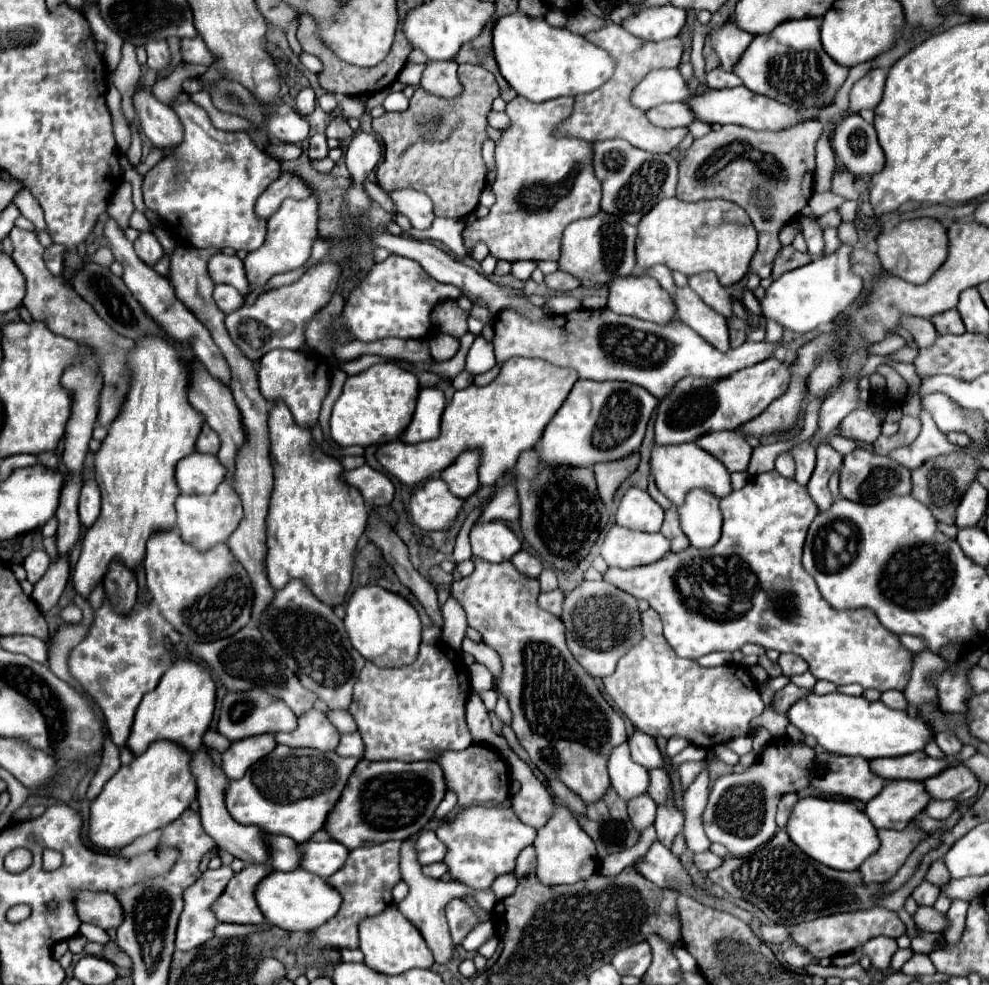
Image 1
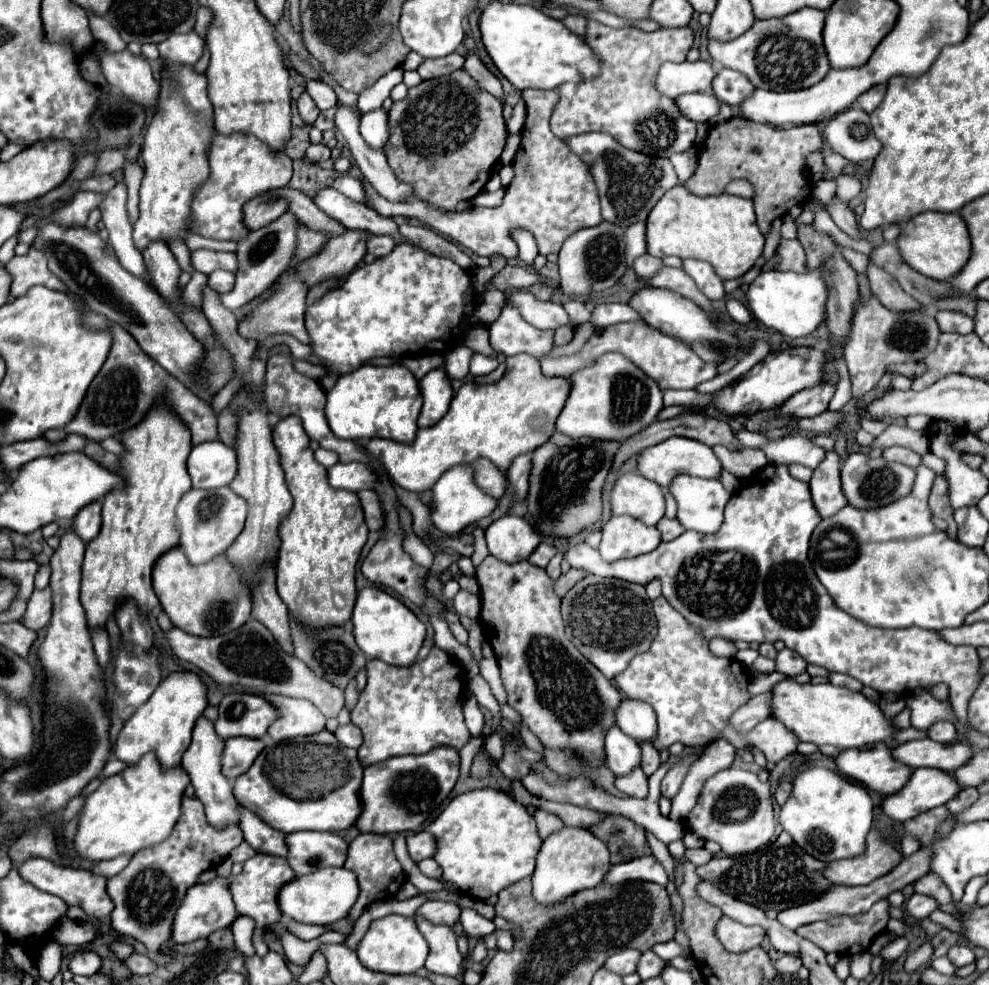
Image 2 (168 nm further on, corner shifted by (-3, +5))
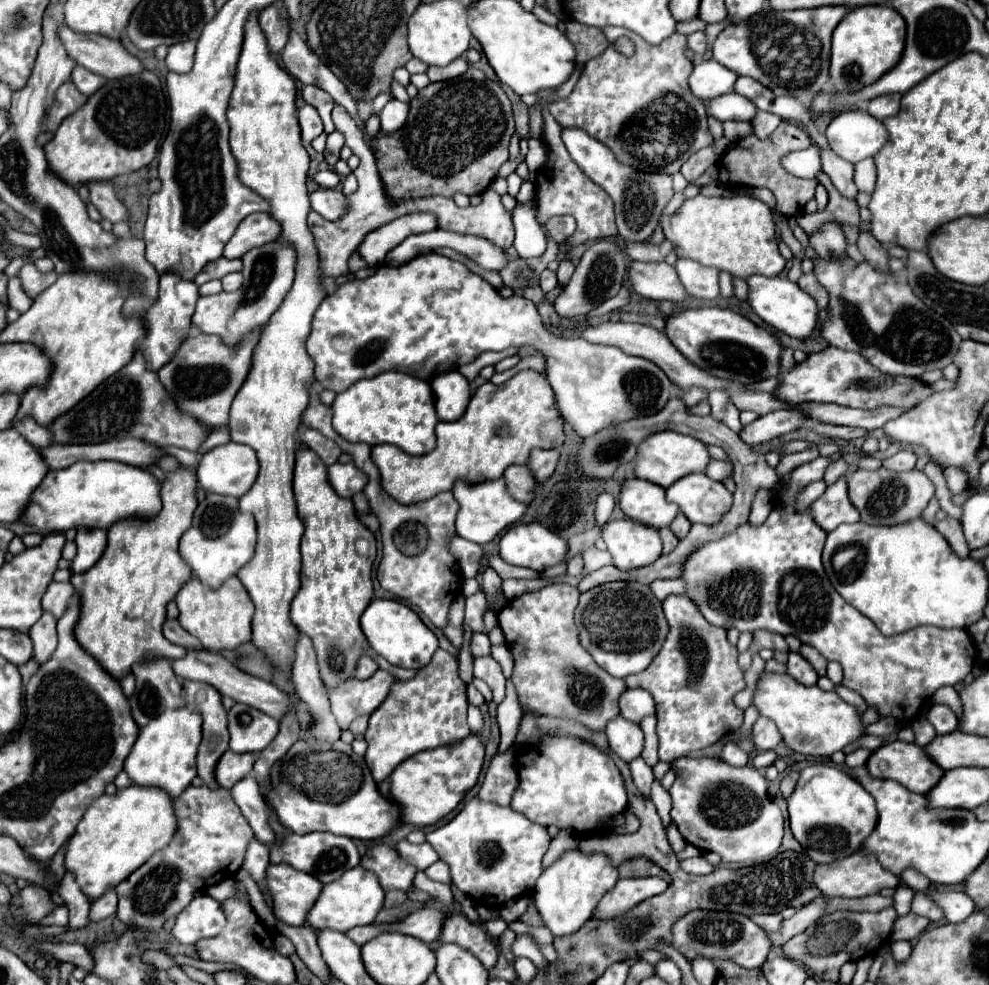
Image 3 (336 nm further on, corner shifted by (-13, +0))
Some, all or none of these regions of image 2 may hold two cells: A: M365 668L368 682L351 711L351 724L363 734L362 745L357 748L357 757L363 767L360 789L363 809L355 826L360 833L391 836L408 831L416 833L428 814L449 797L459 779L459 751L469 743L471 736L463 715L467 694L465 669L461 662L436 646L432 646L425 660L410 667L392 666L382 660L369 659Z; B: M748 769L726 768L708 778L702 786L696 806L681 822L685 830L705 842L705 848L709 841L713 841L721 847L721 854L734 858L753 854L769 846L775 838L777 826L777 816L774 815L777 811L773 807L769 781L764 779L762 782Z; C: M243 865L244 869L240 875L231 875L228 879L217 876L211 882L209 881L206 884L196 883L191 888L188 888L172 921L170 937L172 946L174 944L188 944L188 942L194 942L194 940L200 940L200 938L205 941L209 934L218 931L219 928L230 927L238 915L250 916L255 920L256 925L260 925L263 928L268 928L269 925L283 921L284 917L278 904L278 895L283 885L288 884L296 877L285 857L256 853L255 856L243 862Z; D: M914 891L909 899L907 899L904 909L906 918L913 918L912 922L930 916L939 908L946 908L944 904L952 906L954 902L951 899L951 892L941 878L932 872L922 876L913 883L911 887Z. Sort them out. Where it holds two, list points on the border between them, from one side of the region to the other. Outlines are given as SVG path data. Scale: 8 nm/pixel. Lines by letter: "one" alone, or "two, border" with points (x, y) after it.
A: two, border (458, 751), (453, 746), (437, 746), (424, 754), (394, 755), (363, 767)
B: one
C: two, border (228, 878), (228, 890), (238, 914)
D: two, border (914, 893), (929, 895), (940, 907)

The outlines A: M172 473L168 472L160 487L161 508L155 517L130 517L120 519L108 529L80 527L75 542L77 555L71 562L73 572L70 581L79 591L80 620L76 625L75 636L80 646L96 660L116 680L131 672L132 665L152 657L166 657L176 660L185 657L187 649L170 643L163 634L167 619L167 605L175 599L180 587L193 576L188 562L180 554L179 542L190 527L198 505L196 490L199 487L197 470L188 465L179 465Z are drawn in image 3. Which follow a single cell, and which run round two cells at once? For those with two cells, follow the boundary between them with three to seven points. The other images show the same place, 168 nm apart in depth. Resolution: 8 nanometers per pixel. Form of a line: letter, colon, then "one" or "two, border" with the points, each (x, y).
A: two, border (107, 529), (106, 545), (101, 555), (85, 571), (73, 574)

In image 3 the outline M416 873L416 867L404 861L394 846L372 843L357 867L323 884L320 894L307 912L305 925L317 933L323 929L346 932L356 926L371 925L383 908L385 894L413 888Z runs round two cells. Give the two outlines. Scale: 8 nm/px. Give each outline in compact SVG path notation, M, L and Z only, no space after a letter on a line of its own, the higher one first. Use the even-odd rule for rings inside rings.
M372 843L359 865L376 874L385 893L413 888L416 867L404 861L394 846Z
M357 865L336 880L323 884L320 894L307 912L305 925L317 933L323 929L346 932L356 926L371 925L383 908L385 894L376 874Z

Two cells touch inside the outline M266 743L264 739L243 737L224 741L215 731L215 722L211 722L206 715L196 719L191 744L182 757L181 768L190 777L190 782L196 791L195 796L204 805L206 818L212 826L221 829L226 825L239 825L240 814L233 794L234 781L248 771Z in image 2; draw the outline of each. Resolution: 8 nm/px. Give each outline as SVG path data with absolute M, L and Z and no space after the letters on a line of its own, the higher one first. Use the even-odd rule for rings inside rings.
M201 715L196 719L190 747L186 749L181 761L181 768L186 771L194 786L195 796L204 805L208 822L218 829L225 828L226 825L239 825L240 821L237 801L233 794L234 782L227 780L222 774L224 745L225 741L215 731L215 722L211 722L206 715Z
M234 737L225 740L222 754L222 774L227 780L235 781L248 771L254 760L265 748L266 740Z

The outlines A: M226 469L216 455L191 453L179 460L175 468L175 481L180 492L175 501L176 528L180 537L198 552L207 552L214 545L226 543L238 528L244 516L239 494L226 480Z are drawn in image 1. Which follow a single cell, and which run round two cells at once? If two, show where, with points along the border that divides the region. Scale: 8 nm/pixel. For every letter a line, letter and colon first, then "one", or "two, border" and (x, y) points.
A: two, border (225, 480), (210, 493), (180, 494)

